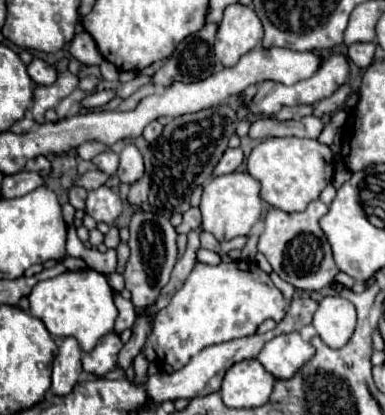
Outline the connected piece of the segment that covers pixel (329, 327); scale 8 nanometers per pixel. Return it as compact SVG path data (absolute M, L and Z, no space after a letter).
M340 295L324 297L320 301L320 307L314 315L312 325L316 327L320 339L332 347L340 349L348 343L352 337L352 331L356 327L356 309L352 303Z

